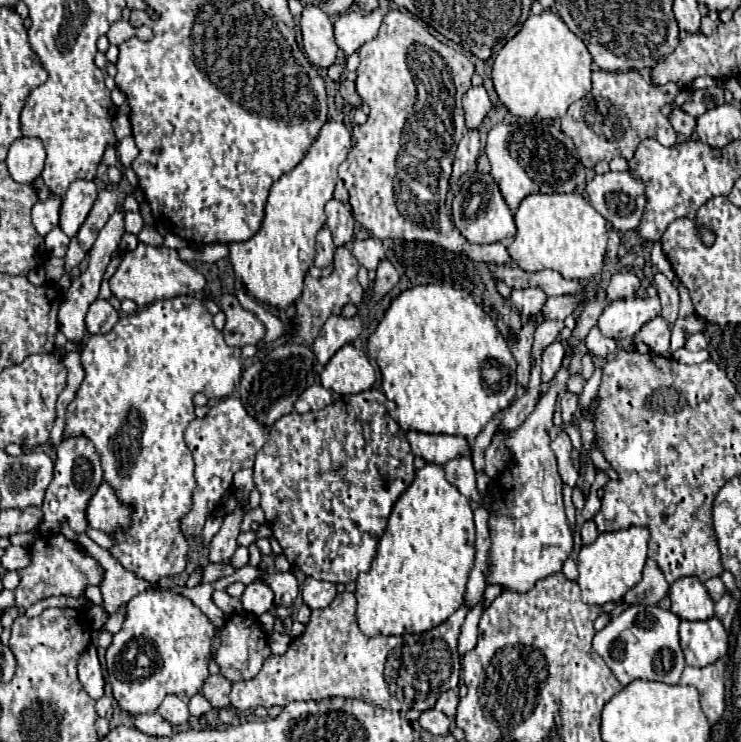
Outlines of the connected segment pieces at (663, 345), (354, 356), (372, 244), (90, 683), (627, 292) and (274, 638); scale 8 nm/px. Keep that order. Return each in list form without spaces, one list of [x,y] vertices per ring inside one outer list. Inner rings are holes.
[[[654,317],[648,323],[642,325],[642,329],[636,333],[638,341],[644,341],[652,347],[654,353],[670,357],[668,353],[668,339],[670,339],[670,327],[662,317]]]
[[[344,345],[326,363],[324,371],[320,373],[320,381],[326,389],[336,391],[338,395],[352,395],[372,389],[376,373],[362,349]]]
[[[354,239],[354,247],[352,247],[352,255],[356,257],[356,261],[366,267],[368,271],[376,269],[380,259],[384,259],[384,247],[382,247],[382,241],[380,239]]]
[[[88,645],[86,651],[80,655],[78,677],[80,677],[86,693],[92,699],[100,699],[104,695],[104,677],[102,677],[102,667],[100,667],[94,645]]]
[[[620,271],[612,277],[608,289],[606,289],[606,295],[610,301],[616,301],[616,299],[632,299],[636,289],[640,287],[640,279],[630,273],[630,271]]]
[[[272,633],[270,639],[268,639],[268,643],[272,645],[274,655],[284,655],[288,645],[290,645],[290,641],[292,641],[292,637],[286,635],[286,633]]]

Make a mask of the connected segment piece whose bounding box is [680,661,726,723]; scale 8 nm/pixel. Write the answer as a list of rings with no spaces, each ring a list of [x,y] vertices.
[[[712,663],[712,667],[686,667],[680,685],[692,685],[700,691],[702,711],[710,723],[716,723],[725,710],[725,664]]]

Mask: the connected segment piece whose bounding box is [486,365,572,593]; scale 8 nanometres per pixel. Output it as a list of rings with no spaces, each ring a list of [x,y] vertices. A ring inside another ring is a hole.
[[[560,367],[556,377],[550,381],[550,389],[540,395],[536,409],[520,425],[516,435],[508,439],[508,449],[512,451],[512,465],[498,477],[492,489],[490,507],[490,561],[486,583],[498,583],[504,589],[526,593],[536,581],[562,571],[564,559],[572,553],[572,531],[564,513],[562,503],[562,479],[556,469],[556,457],[550,447],[550,427],[552,415],[556,411],[556,399],[566,391],[570,369]],[[548,471],[548,485],[546,485]]]

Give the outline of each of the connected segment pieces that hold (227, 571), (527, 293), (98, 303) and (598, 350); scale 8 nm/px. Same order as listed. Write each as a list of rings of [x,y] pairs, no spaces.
[[[208,564],[203,572],[202,584],[216,581],[222,577],[232,575],[236,568],[231,565]]]
[[[512,289],[512,303],[522,315],[522,321],[526,323],[534,313],[540,311],[540,307],[546,303],[546,295],[540,289]]]
[[[96,299],[90,305],[88,313],[86,313],[86,329],[92,335],[96,335],[96,333],[108,333],[114,327],[116,321],[118,321],[118,313],[104,299]]]
[[[592,327],[586,337],[586,349],[592,357],[610,357],[616,351],[616,341],[600,335],[598,327]]]

